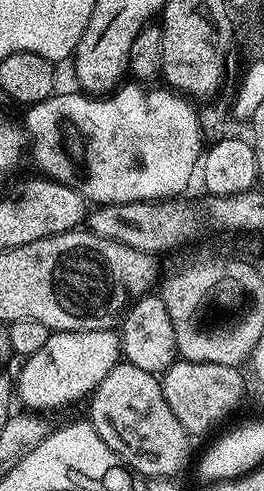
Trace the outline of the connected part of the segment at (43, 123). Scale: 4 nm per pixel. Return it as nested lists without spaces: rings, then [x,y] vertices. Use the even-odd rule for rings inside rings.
[[[123,83],[123,84],[120,84],[120,85],[119,85],[119,86],[118,86],[118,88],[116,88],[116,89],[115,89],[115,90],[114,90],[114,91],[112,91],[112,92],[110,92],[110,93],[108,93],[108,94],[106,94],[106,95],[88,95],[88,94],[87,94],[87,93],[86,93],[86,92],[83,92],[83,91],[74,91],[74,92],[75,92],[75,93],[63,93],[63,91],[59,91],[59,92],[56,92],[56,94],[55,94],[55,96],[54,96],[54,97],[50,97],[50,98],[49,98],[49,99],[45,99],[45,100],[44,100],[44,101],[42,101],[42,102],[41,102],[41,103],[37,103],[37,104],[36,104],[36,105],[32,105],[32,106],[30,106],[30,108],[28,108],[28,109],[27,109],[27,110],[26,110],[26,113],[27,113],[27,123],[28,123],[28,125],[29,125],[29,126],[30,126],[30,127],[31,127],[31,131],[32,131],[32,133],[33,133],[33,137],[34,137],[34,139],[35,139],[35,161],[36,161],[36,163],[37,163],[37,164],[39,164],[39,165],[40,165],[40,167],[41,167],[41,168],[43,168],[43,169],[44,169],[44,170],[43,170],[43,169],[40,169],[40,170],[42,170],[42,172],[43,172],[43,173],[44,173],[44,174],[46,174],[46,176],[47,176],[47,177],[48,177],[48,178],[50,178],[50,180],[52,180],[52,181],[62,181],[62,182],[63,182],[63,184],[65,184],[65,185],[70,185],[70,186],[74,186],[74,185],[75,185],[75,184],[76,184],[76,182],[75,182],[75,165],[74,165],[74,163],[73,163],[73,162],[71,162],[71,157],[72,157],[72,159],[73,159],[73,160],[75,160],[75,161],[76,161],[76,163],[77,163],[77,164],[79,164],[79,182],[77,182],[77,188],[78,188],[78,190],[79,190],[79,192],[80,192],[80,193],[82,193],[82,194],[83,194],[83,196],[84,196],[84,198],[86,198],[86,200],[87,200],[87,201],[88,201],[88,202],[91,202],[91,203],[94,203],[94,204],[95,204],[95,205],[96,205],[96,206],[101,206],[101,205],[112,205],[112,204],[113,204],[113,203],[133,203],[133,202],[134,202],[134,201],[163,201],[163,200],[164,200],[164,199],[171,199],[171,198],[167,198],[167,197],[175,197],[175,196],[177,196],[177,195],[178,195],[178,193],[183,193],[183,192],[185,192],[185,191],[186,191],[186,189],[187,189],[187,188],[189,188],[189,187],[190,187],[190,185],[191,185],[191,176],[193,176],[193,175],[194,175],[194,173],[195,173],[195,176],[196,176],[196,173],[197,173],[197,166],[198,166],[198,165],[199,165],[199,164],[200,164],[200,161],[201,161],[201,158],[202,158],[202,156],[203,156],[203,154],[204,154],[204,152],[205,152],[205,144],[204,144],[204,145],[203,145],[203,141],[204,141],[204,142],[205,142],[205,134],[204,134],[204,132],[203,132],[203,125],[202,125],[202,124],[201,124],[201,123],[200,123],[200,121],[199,121],[199,109],[198,109],[198,108],[196,108],[196,106],[194,106],[194,107],[193,107],[193,106],[191,106],[191,105],[194,105],[194,104],[192,104],[192,102],[191,102],[191,101],[190,101],[190,100],[188,100],[188,98],[187,98],[187,97],[186,97],[186,96],[184,96],[184,94],[182,94],[182,93],[180,93],[180,92],[178,92],[178,91],[176,91],[176,90],[174,90],[174,89],[172,89],[172,88],[170,88],[170,87],[162,87],[162,88],[163,88],[163,89],[151,89],[151,88],[155,88],[155,87],[147,87],[147,88],[144,88],[144,86],[143,86],[143,85],[142,85],[142,84],[139,84],[139,83],[130,83],[130,84],[131,84],[131,85],[127,85],[127,84],[128,84],[128,83]],[[59,129],[71,129],[71,157],[70,157],[70,155],[69,155],[69,154],[67,154],[67,149],[66,149],[66,147],[65,147],[65,146],[63,146],[63,133],[62,133],[62,131],[61,131],[61,130],[59,130]]]

